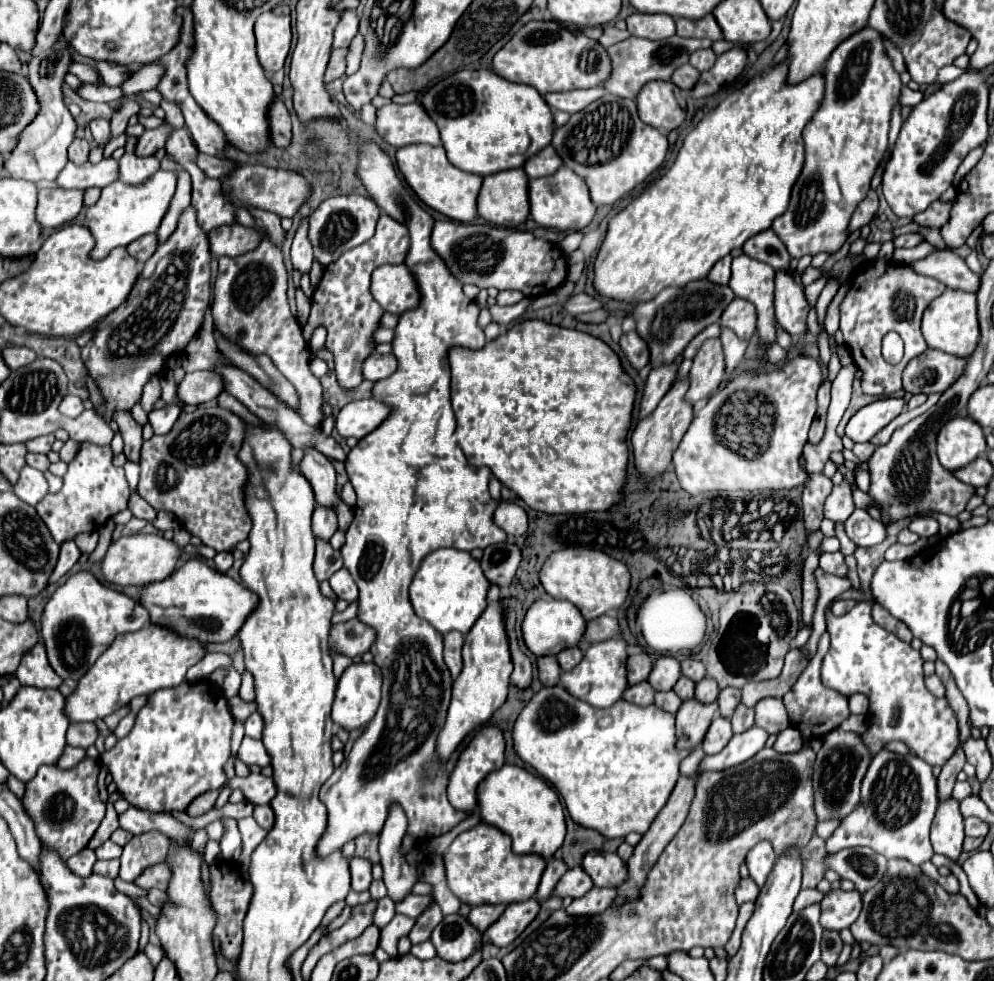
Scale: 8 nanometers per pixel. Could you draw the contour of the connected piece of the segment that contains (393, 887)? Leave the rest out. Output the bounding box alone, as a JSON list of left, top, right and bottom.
[380,804,418,902]

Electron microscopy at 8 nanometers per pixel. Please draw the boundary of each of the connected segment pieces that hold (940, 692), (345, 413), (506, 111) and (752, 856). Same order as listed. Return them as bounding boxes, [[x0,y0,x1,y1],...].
[[926,674,944,698],[334,398,390,438],[420,70,554,176],[746,842,776,888]]

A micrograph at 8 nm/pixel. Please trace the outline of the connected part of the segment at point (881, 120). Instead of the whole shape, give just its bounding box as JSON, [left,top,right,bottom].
[772,28,900,258]

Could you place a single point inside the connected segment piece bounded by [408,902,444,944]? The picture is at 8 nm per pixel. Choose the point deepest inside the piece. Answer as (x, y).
(429, 919)

